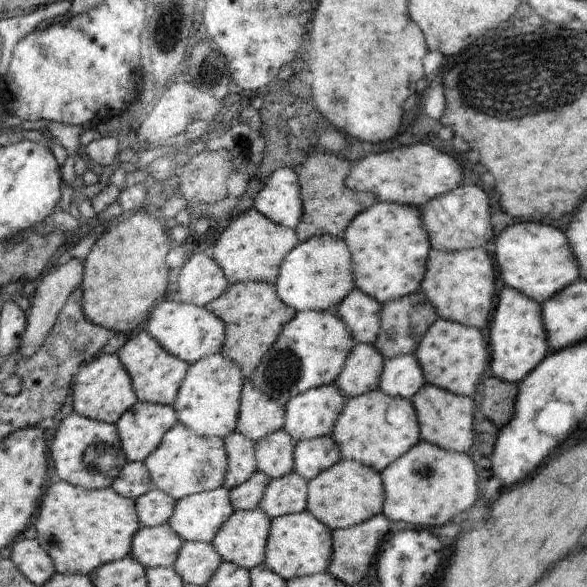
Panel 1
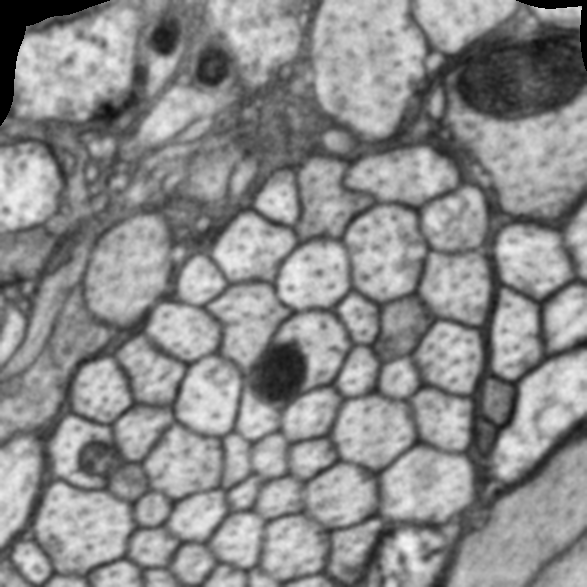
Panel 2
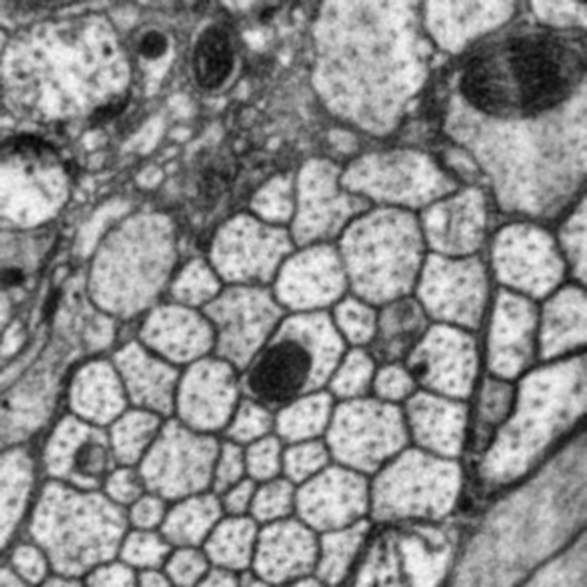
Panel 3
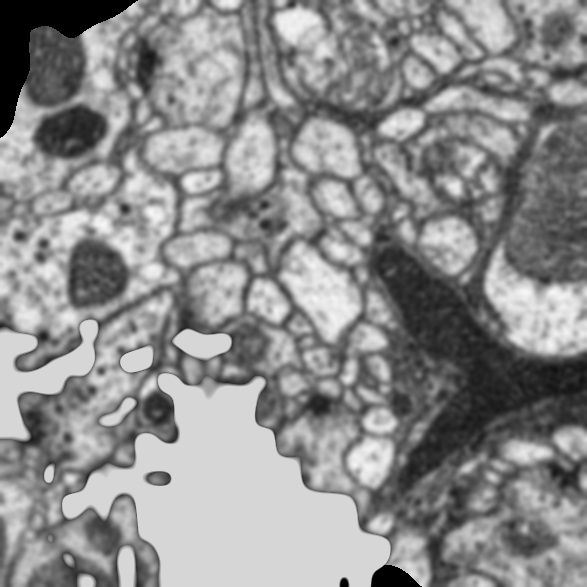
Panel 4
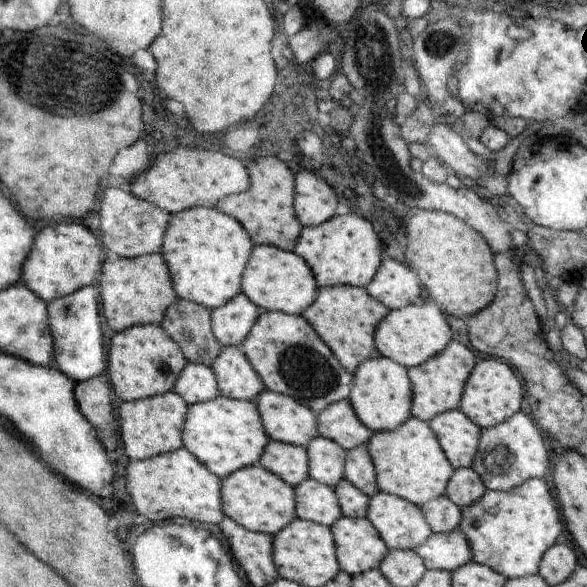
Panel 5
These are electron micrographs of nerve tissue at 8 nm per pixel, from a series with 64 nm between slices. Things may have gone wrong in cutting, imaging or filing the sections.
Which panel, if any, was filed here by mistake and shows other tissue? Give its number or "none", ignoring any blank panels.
4

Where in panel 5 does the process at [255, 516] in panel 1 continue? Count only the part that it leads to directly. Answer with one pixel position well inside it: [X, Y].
[358, 548]

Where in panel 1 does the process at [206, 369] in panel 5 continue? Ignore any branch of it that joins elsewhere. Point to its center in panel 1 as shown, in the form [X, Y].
[403, 377]

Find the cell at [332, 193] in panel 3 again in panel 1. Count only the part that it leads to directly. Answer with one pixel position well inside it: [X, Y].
[329, 205]

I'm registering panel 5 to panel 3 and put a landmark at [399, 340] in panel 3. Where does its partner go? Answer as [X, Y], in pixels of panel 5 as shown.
[187, 340]

